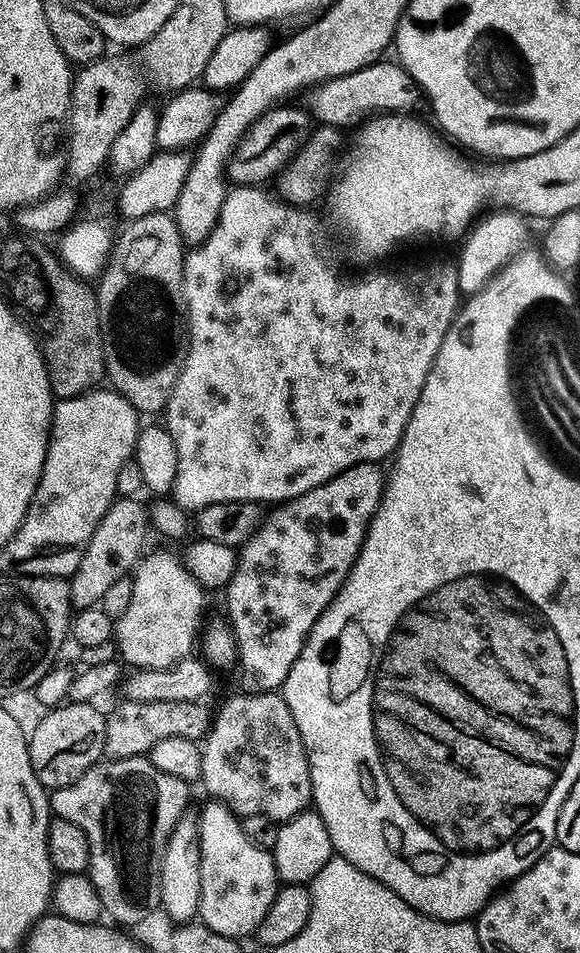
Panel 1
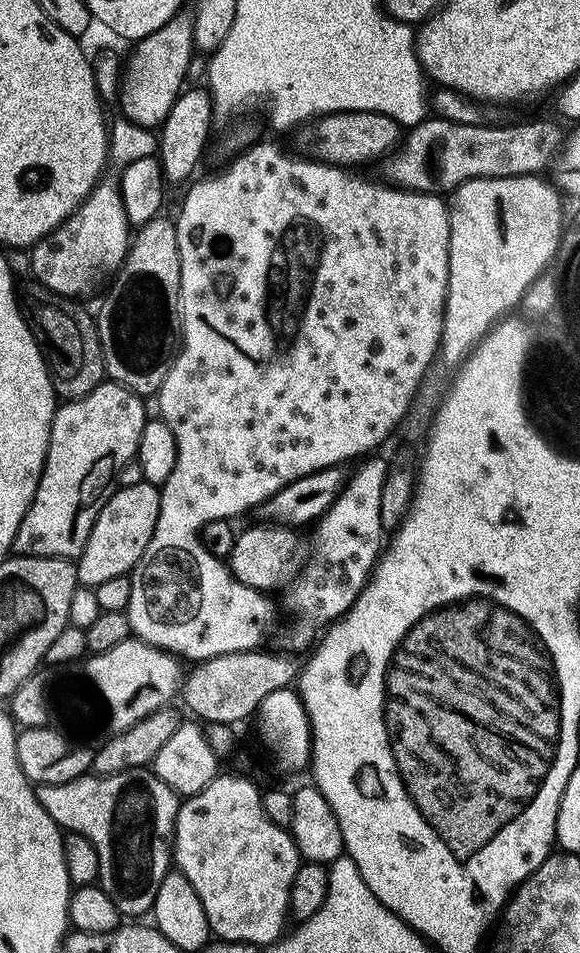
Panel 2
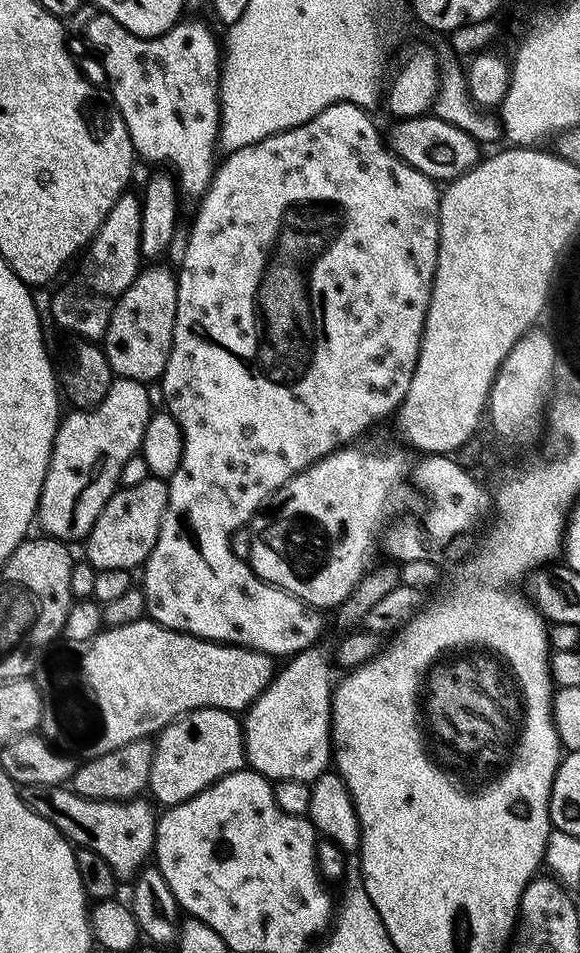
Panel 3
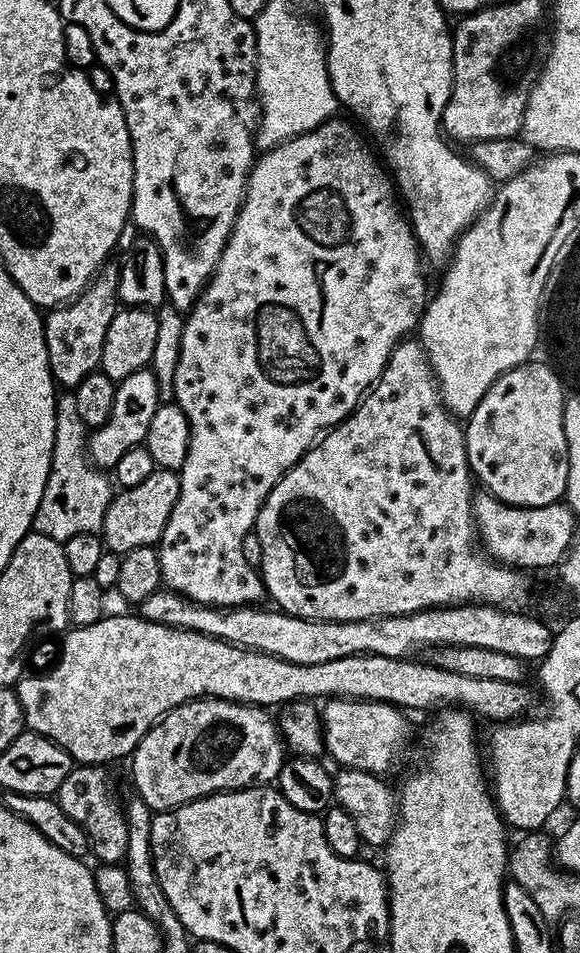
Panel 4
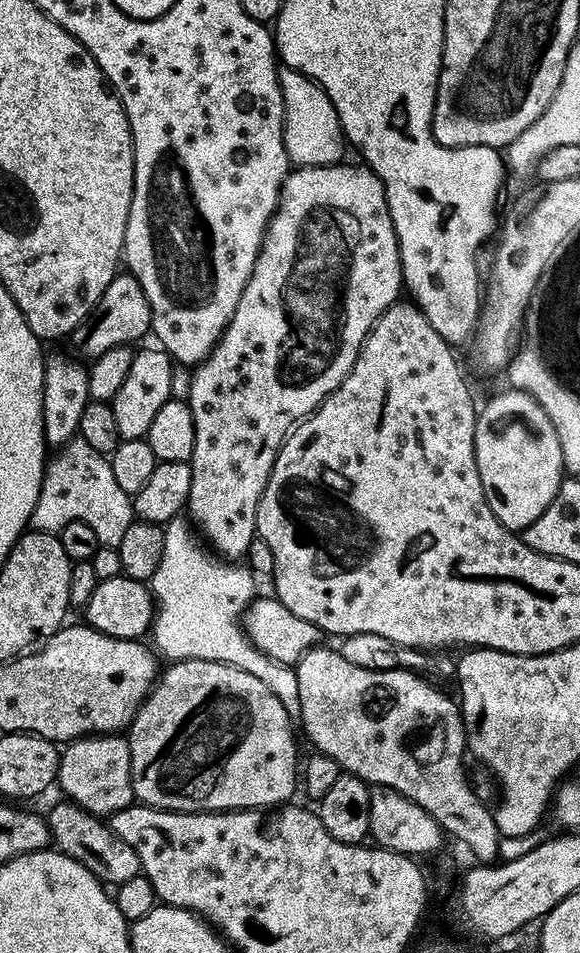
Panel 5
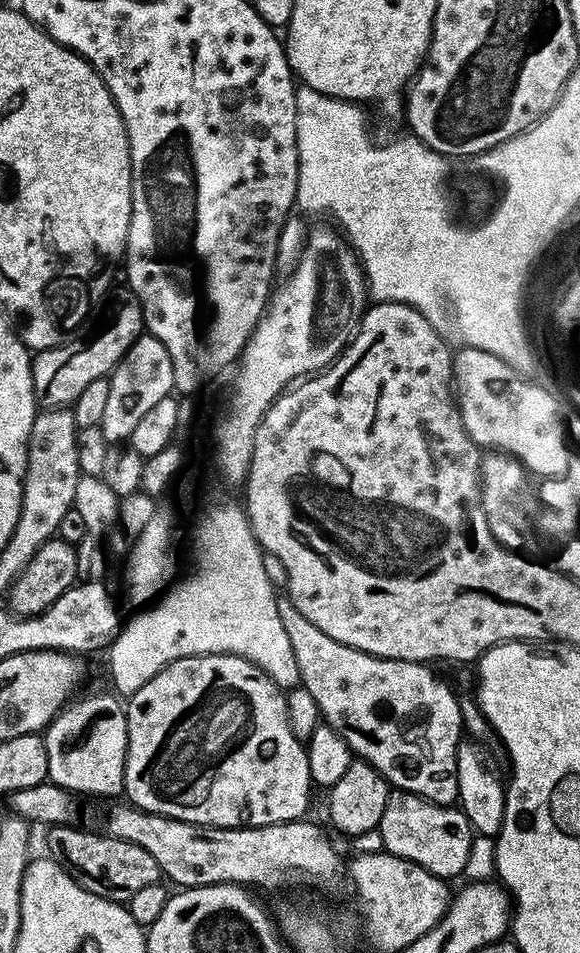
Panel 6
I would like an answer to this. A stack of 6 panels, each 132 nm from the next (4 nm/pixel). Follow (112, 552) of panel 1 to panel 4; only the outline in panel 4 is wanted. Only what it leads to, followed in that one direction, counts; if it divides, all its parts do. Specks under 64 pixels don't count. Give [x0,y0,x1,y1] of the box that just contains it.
[102,467,180,554]

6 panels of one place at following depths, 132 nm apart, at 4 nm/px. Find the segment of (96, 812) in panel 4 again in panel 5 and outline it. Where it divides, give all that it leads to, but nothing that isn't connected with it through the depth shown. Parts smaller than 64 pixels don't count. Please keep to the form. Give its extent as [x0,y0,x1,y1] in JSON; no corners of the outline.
[46,802,141,886]

